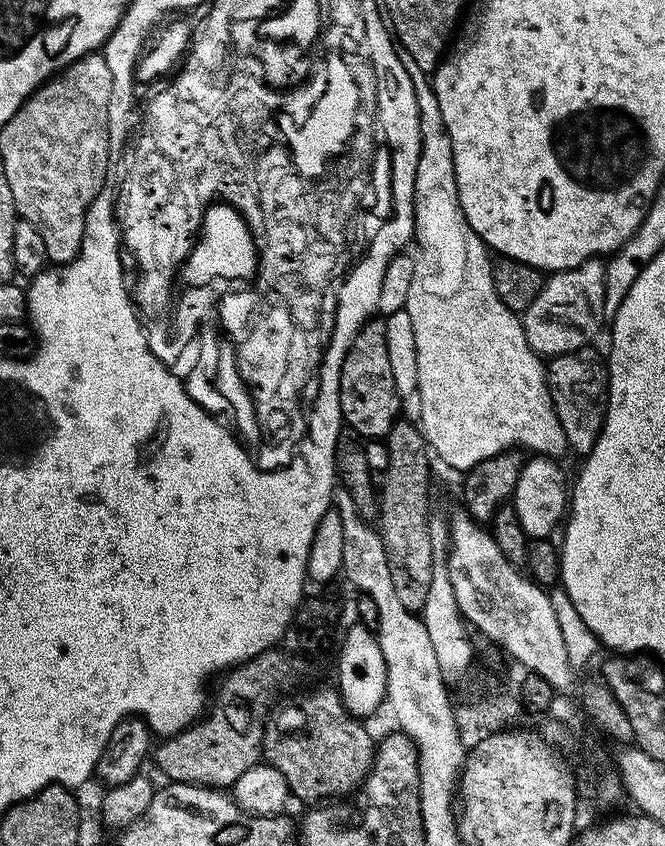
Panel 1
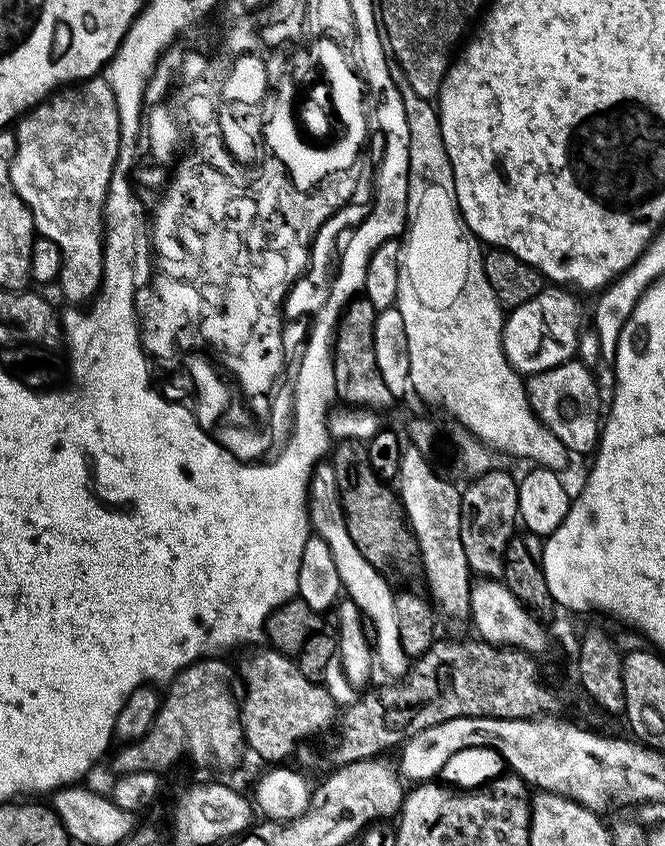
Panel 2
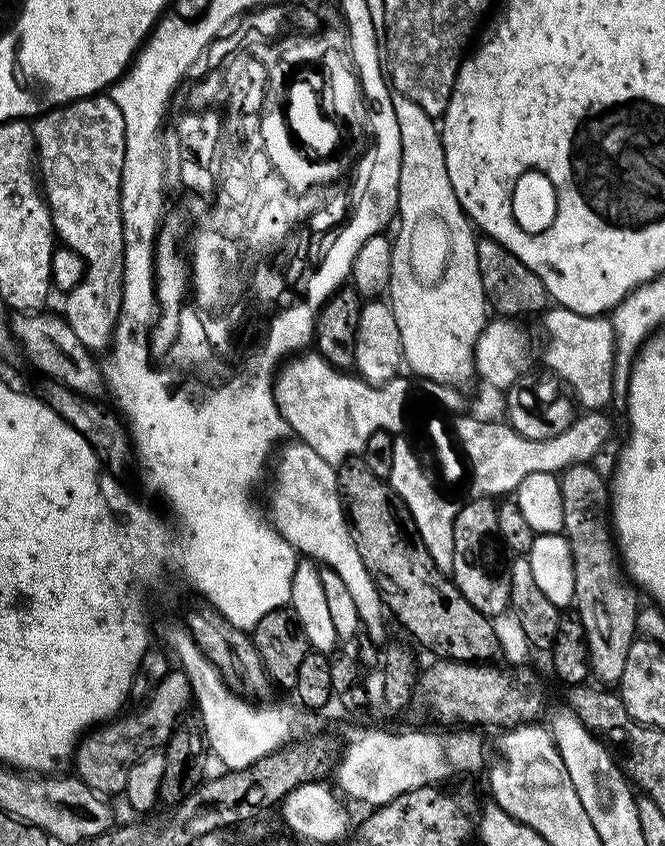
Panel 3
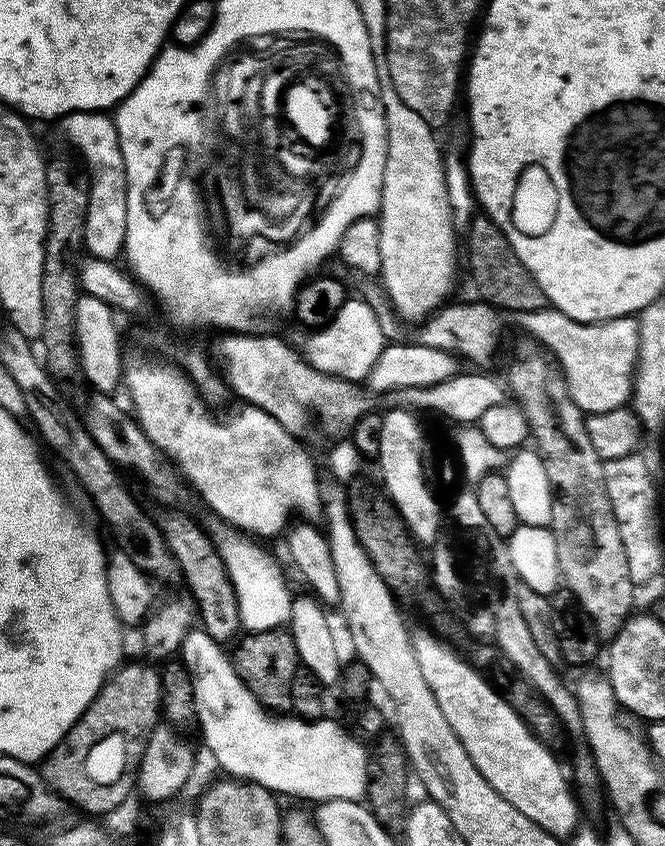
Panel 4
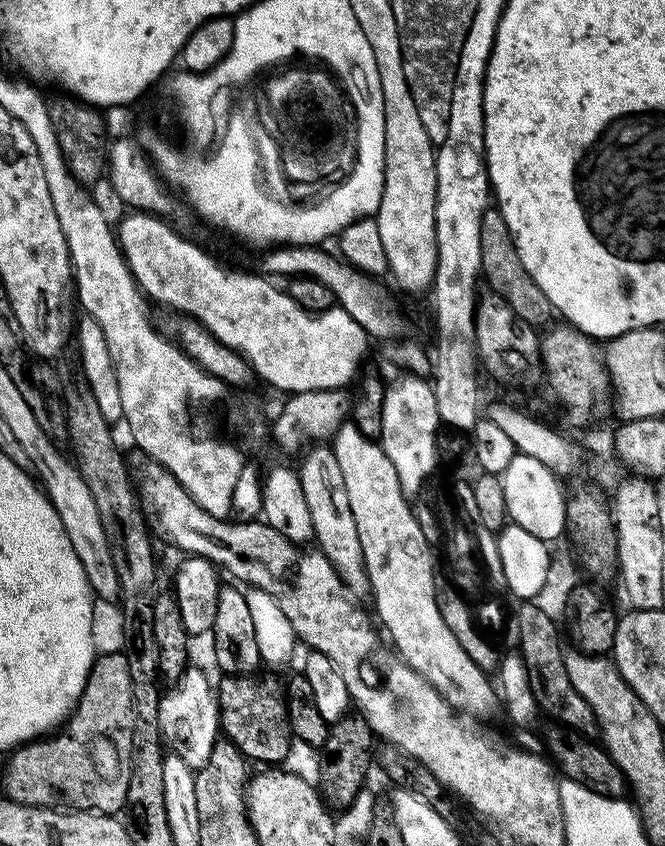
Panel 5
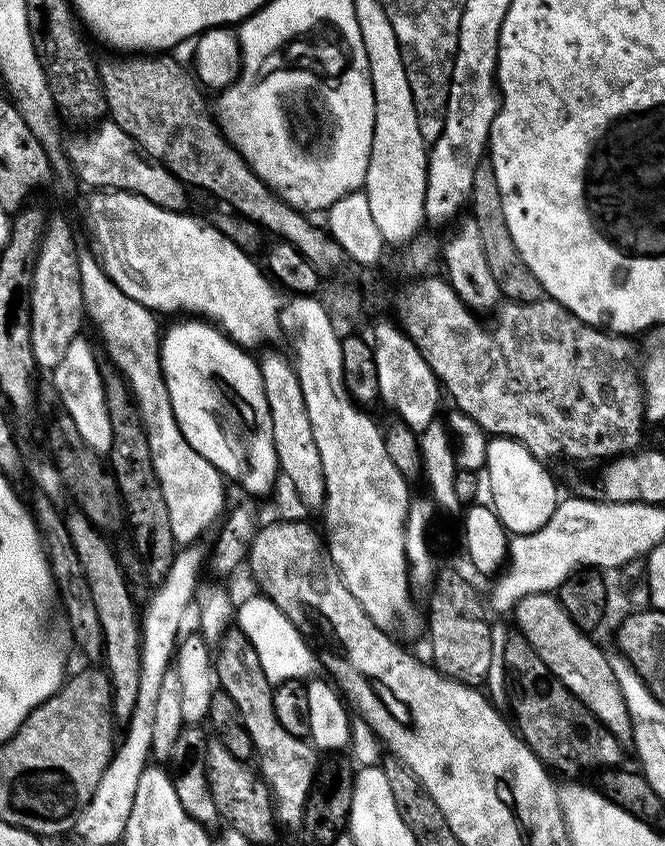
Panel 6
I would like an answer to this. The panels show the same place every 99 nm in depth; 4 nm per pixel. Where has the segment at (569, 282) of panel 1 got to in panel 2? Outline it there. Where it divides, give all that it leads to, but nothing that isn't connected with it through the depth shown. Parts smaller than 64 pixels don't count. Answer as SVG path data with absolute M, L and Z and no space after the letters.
M546 286L529 302L524 302L522 306L507 313L503 352L512 368L520 375L542 373L575 357L584 325L582 306L571 294L574 295L560 286Z

